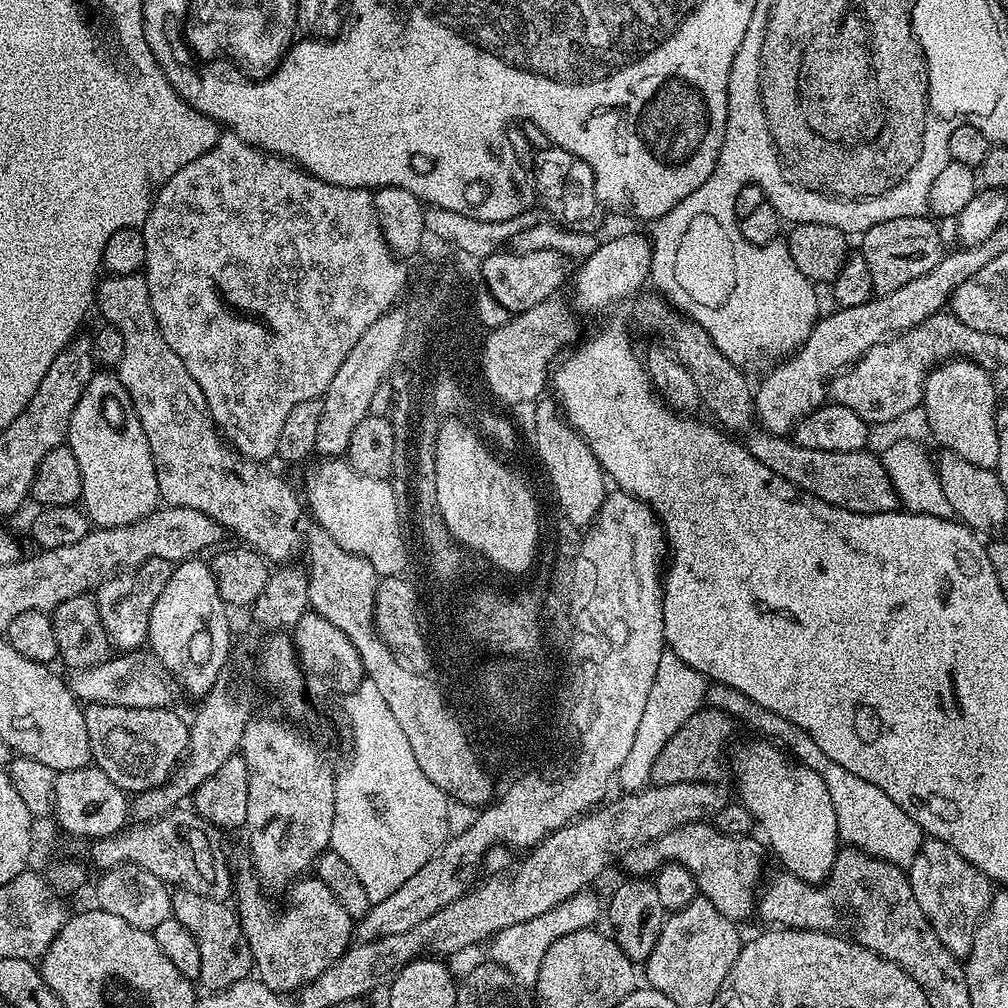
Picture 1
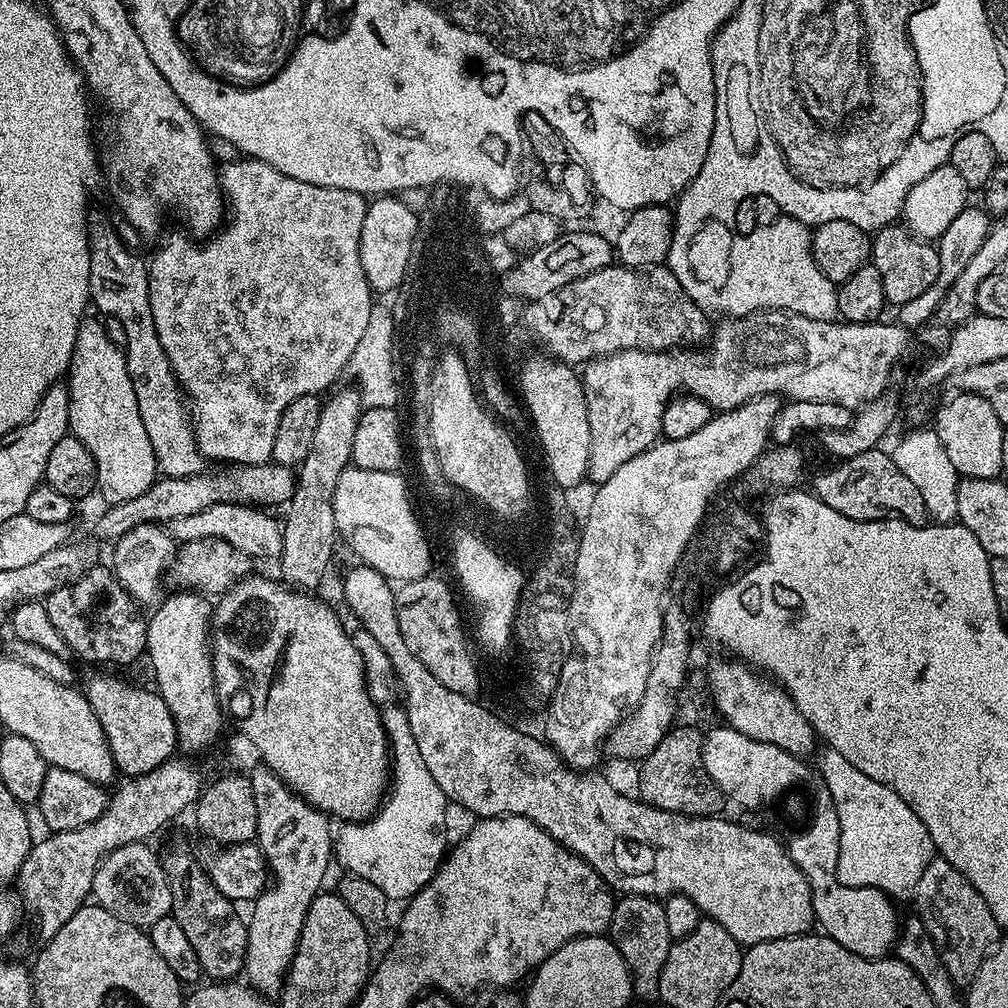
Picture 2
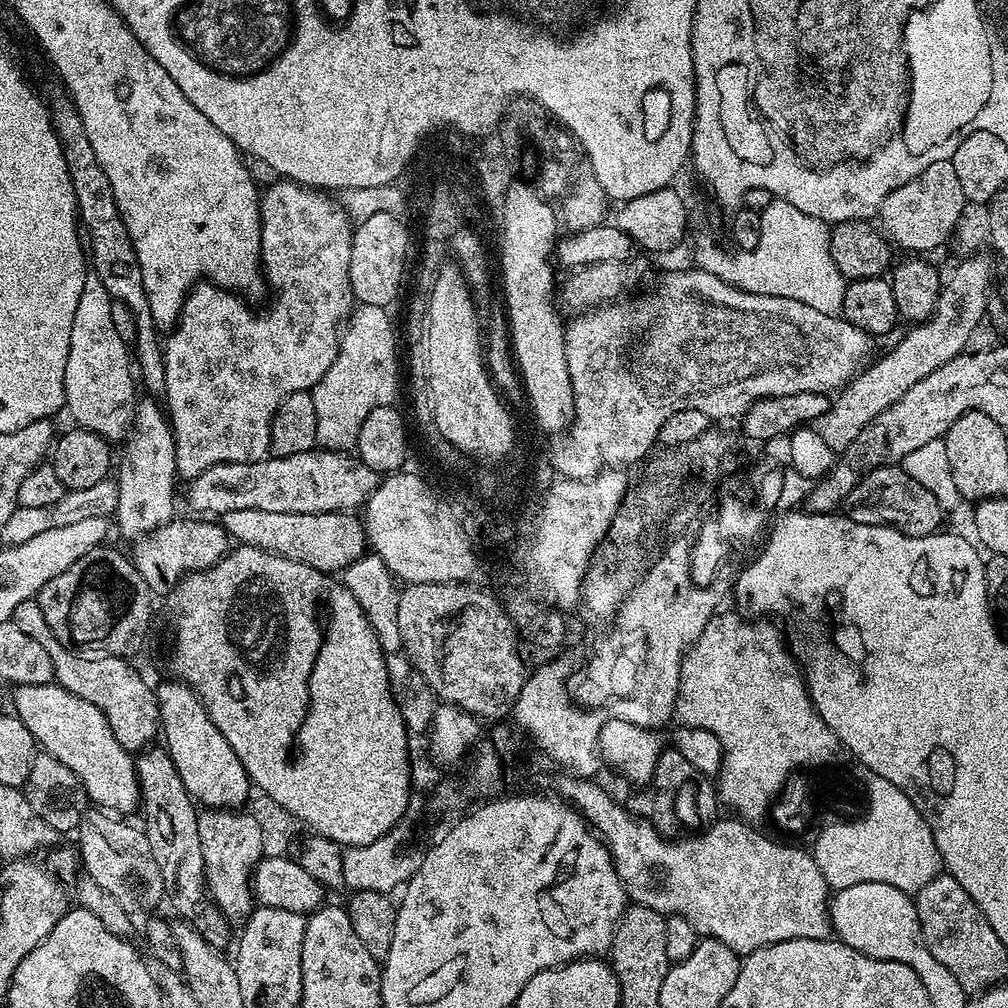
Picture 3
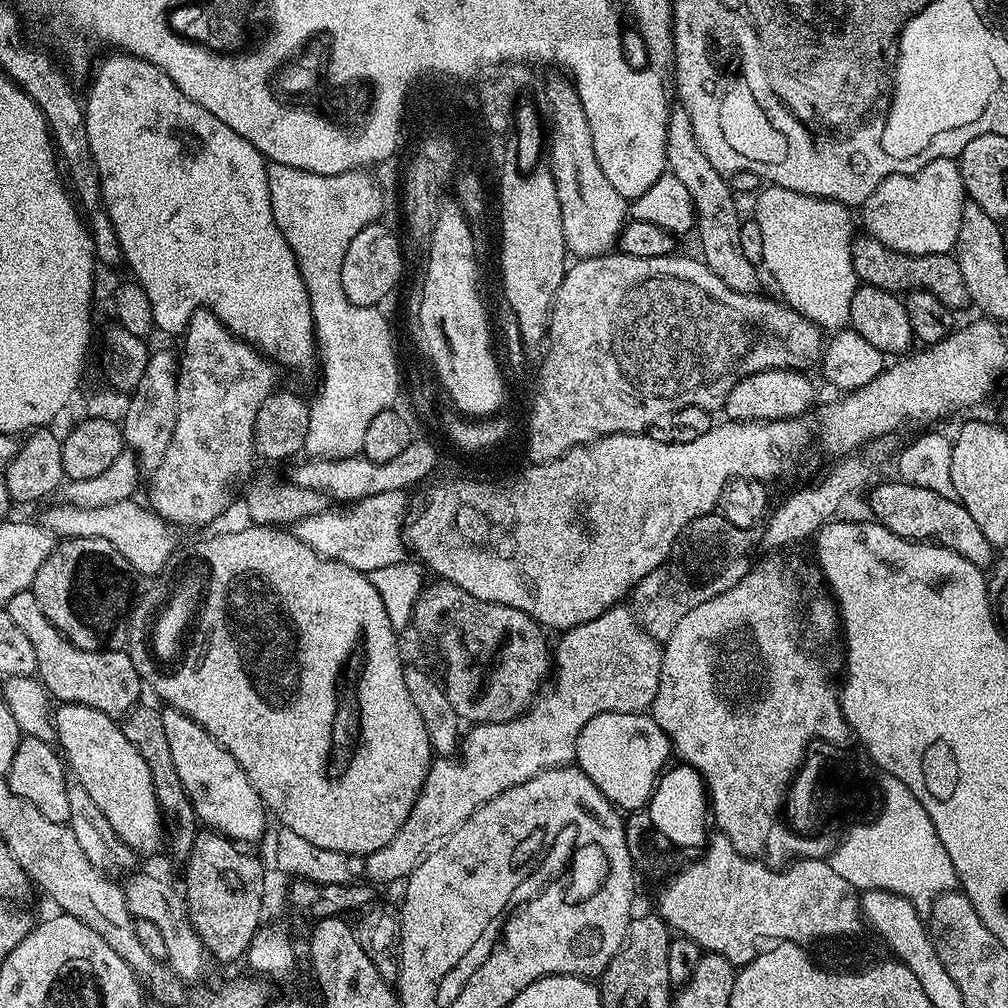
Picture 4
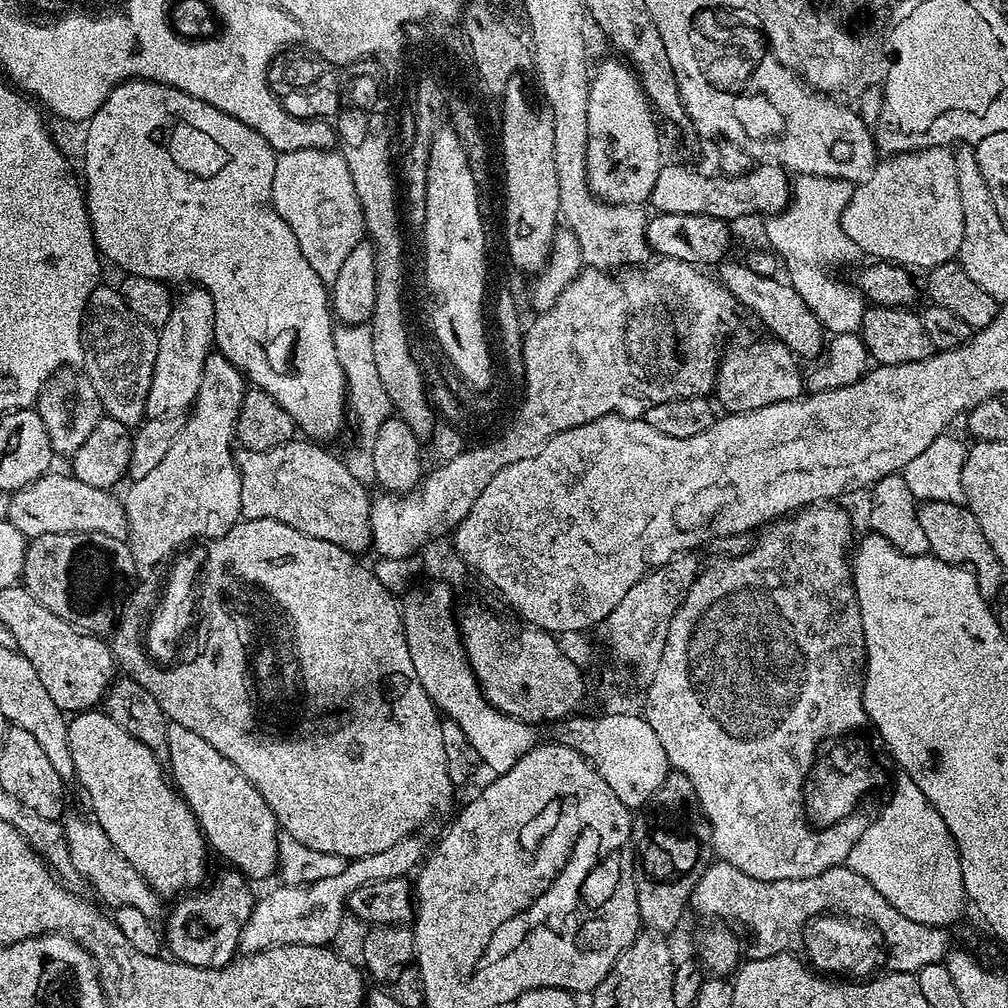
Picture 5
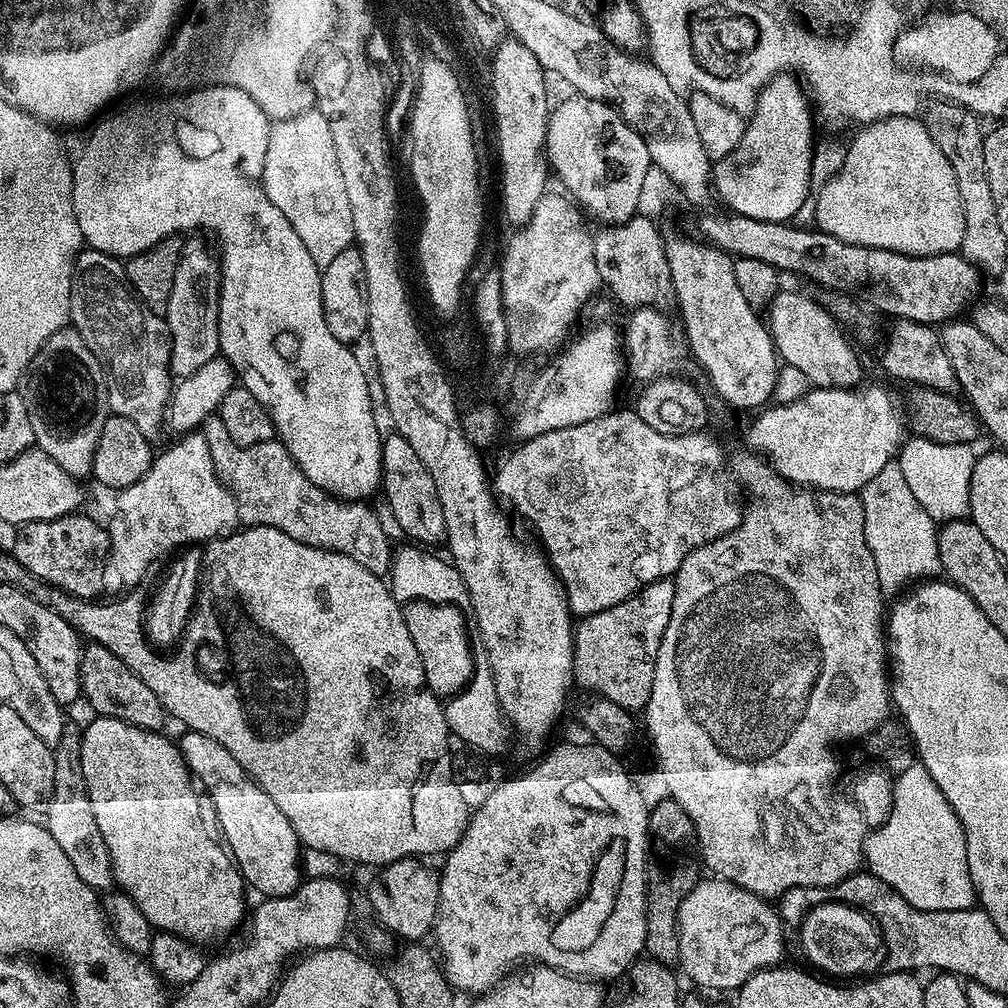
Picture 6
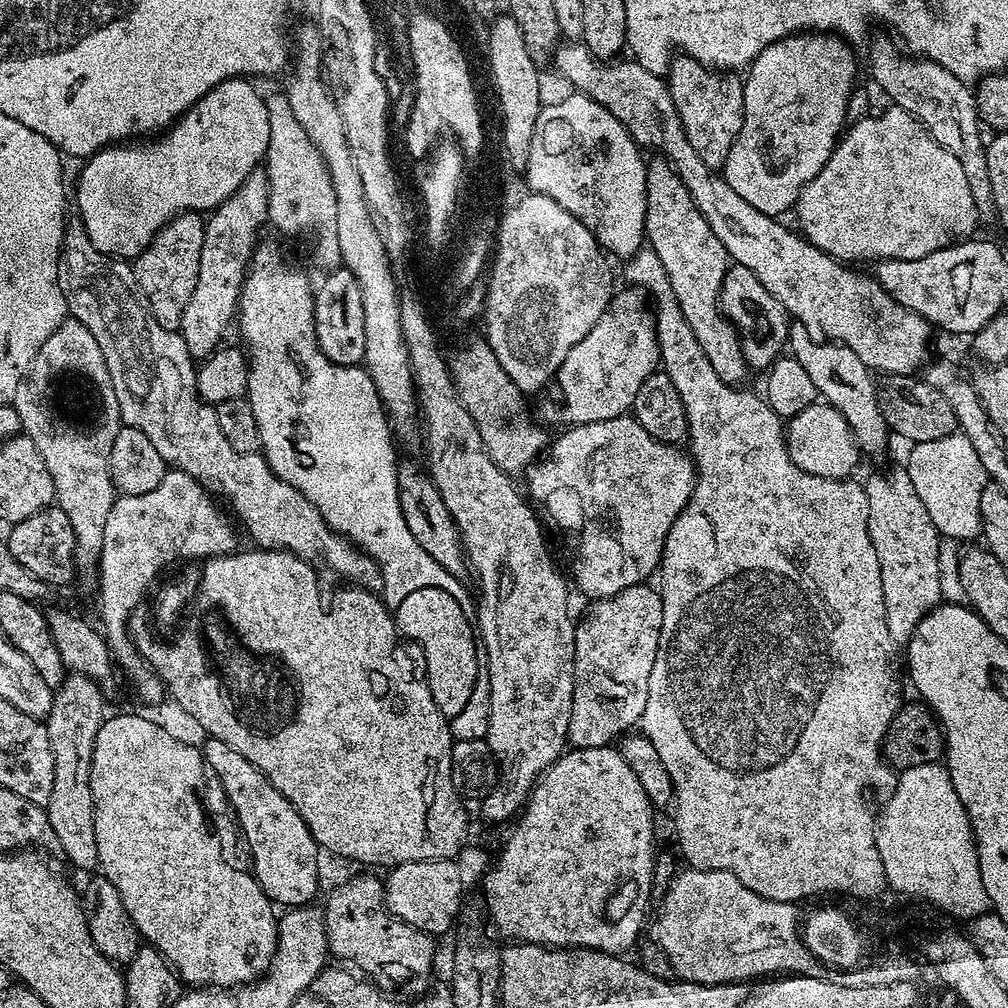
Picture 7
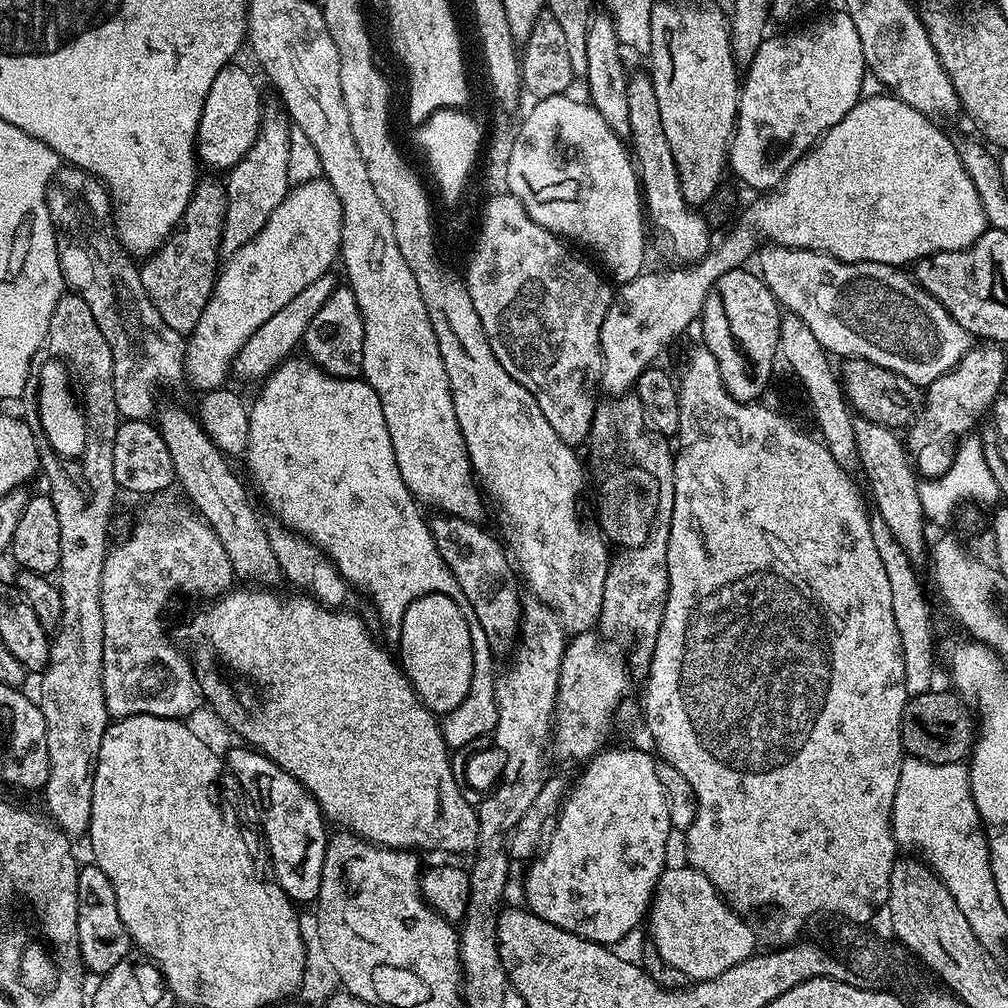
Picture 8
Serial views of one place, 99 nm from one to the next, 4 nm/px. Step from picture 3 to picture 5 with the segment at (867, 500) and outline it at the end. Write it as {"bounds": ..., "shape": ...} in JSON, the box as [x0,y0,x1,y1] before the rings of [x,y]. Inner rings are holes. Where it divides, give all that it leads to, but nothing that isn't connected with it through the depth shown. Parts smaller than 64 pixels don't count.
{"bounds":[917,501,1006,598],"shape":[[[923,501],[917,511],[917,520],[929,543],[929,553],[947,564],[970,566],[976,575],[978,590],[986,598],[995,597],[1001,586],[1006,583],[1006,570],[1000,565],[998,554],[994,554],[994,546],[986,542],[986,534],[982,534],[982,526],[978,526],[978,518],[964,504],[954,502]]]}

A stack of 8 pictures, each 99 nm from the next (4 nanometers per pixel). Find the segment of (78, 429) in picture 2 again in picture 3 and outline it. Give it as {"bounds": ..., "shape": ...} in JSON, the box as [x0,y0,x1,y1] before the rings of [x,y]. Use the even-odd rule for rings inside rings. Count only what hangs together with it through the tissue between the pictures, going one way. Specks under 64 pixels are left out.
{"bounds":[64,269,137,442],"shape":[[[89,269],[86,281],[83,282],[82,295],[78,300],[78,307],[74,312],[73,329],[70,330],[70,353],[66,360],[66,378],[64,379],[64,403],[66,412],[73,416],[79,427],[98,434],[109,442],[123,441],[132,431],[132,420],[136,417],[137,381],[134,379],[134,364],[130,355],[129,345],[122,342],[122,338],[115,329],[114,318],[111,317],[114,301],[106,290],[97,272]]]}

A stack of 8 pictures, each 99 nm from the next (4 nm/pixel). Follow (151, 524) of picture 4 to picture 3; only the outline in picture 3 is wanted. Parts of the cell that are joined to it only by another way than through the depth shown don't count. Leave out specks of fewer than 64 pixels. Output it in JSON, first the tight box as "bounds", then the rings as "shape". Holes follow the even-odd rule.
{"bounds":[130,518,230,594],"shape":[[[173,518],[135,541],[133,548],[136,549],[130,552],[131,559],[138,574],[142,574],[146,586],[154,594],[168,593],[189,573],[214,567],[230,550],[230,537],[223,526],[208,518],[192,519],[196,520]]]}

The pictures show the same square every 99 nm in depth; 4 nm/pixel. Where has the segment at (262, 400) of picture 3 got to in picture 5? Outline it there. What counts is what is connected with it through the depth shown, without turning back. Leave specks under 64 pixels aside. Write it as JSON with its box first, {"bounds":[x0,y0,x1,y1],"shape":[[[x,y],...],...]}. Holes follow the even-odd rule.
{"bounds":[123,350,246,565],"shape":[[[219,350],[213,351],[206,358],[202,386],[198,386],[196,399],[187,413],[188,420],[186,416],[181,423],[174,446],[170,446],[166,458],[146,478],[132,480],[132,489],[123,493],[128,519],[127,543],[137,565],[158,565],[177,550],[201,538],[220,537],[240,523],[242,478],[234,445],[238,410],[245,391],[246,377]]]}

